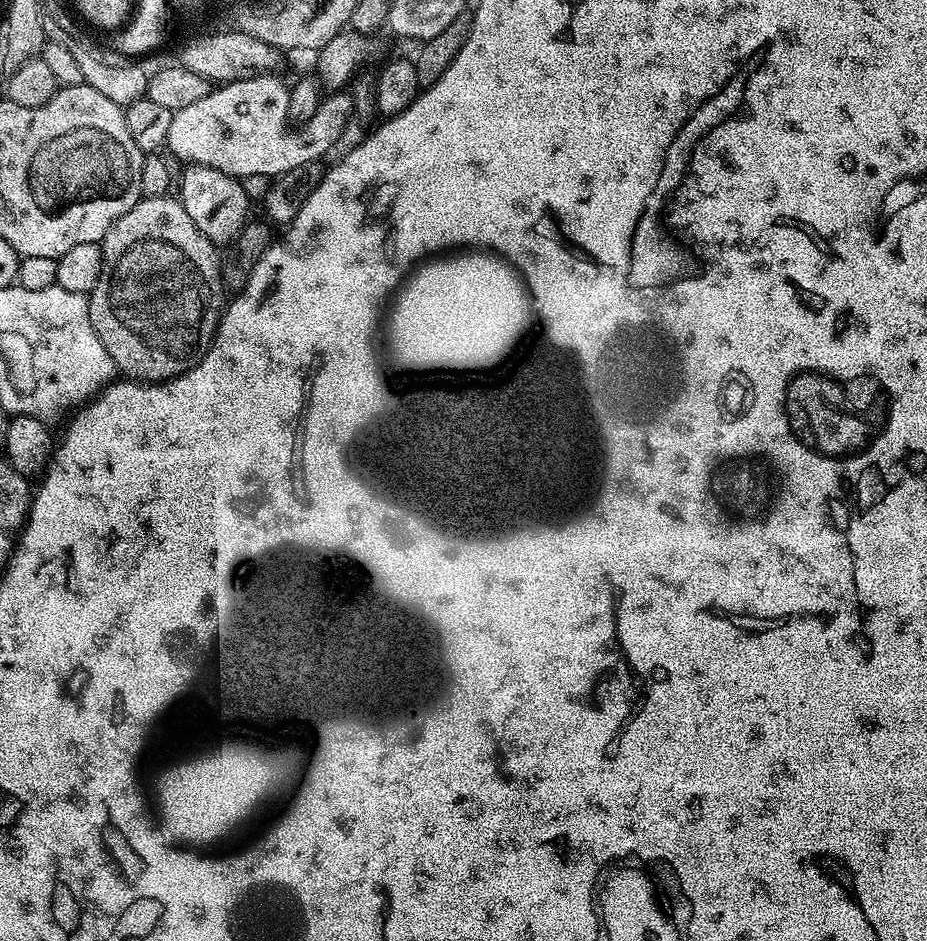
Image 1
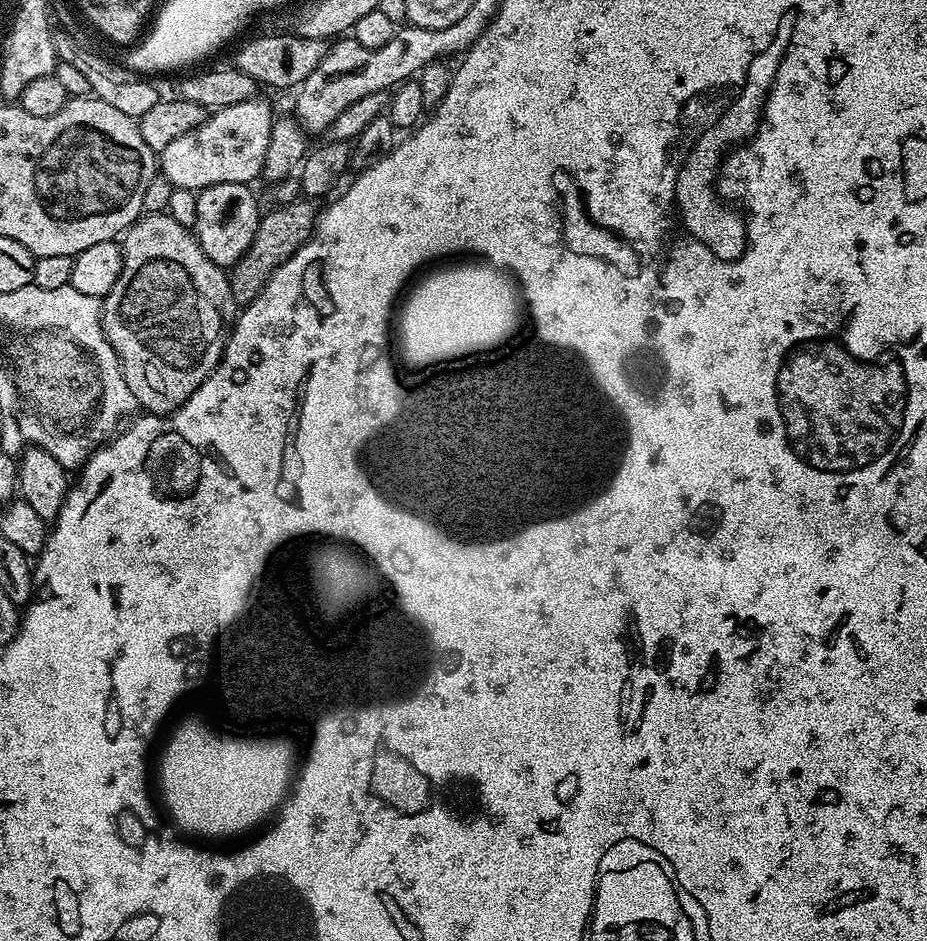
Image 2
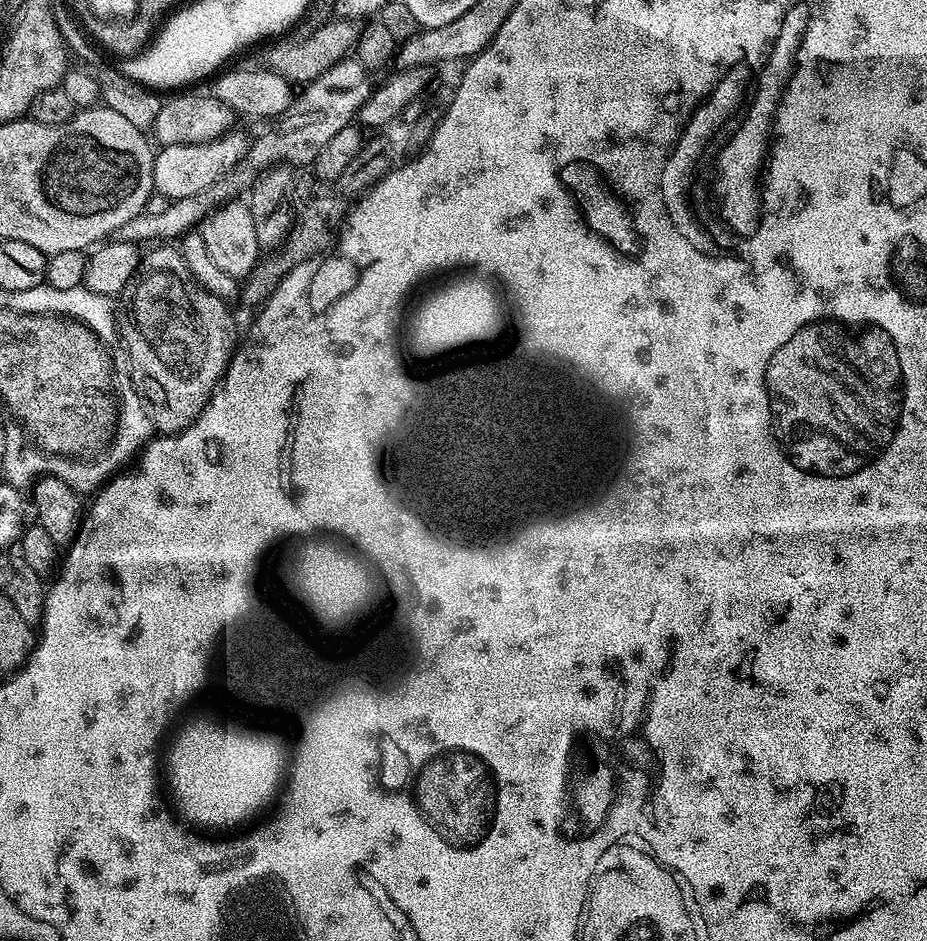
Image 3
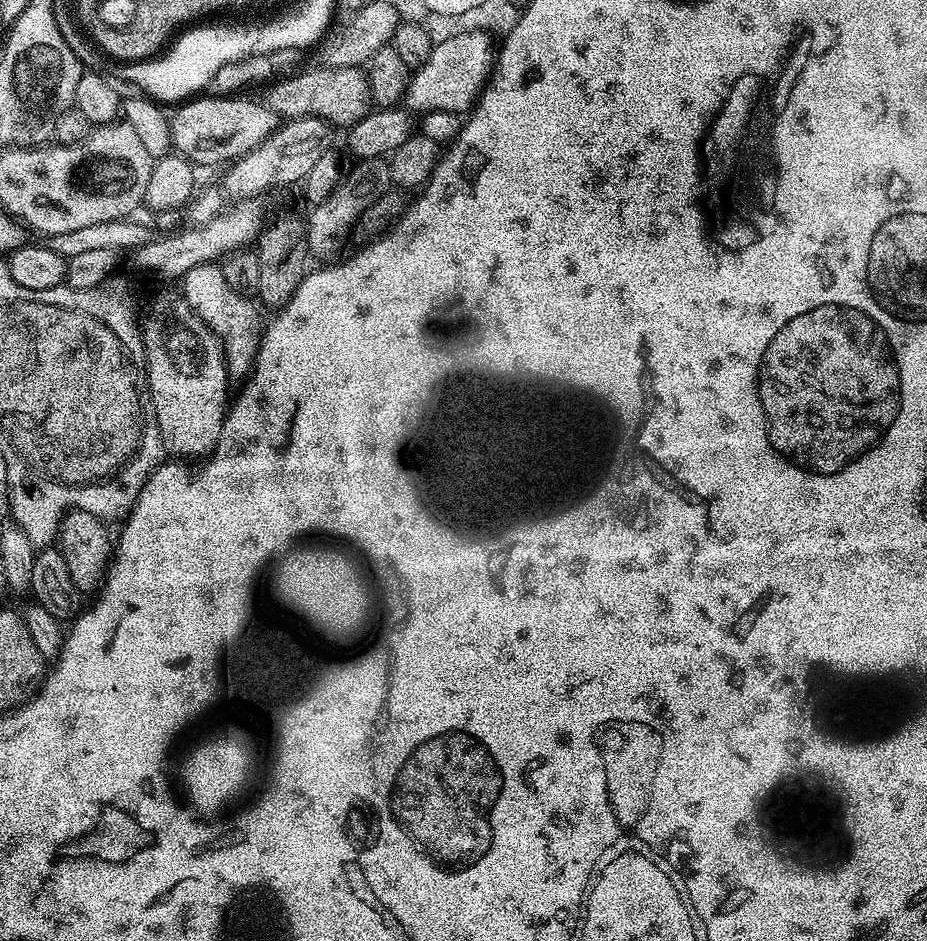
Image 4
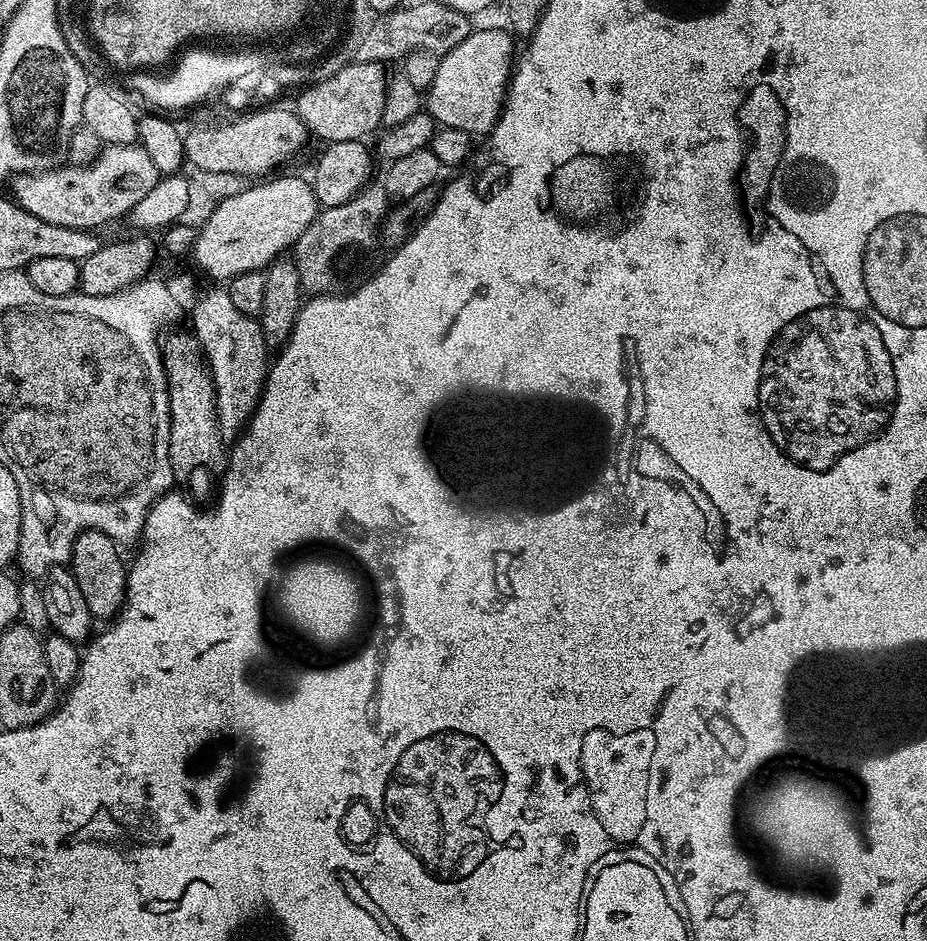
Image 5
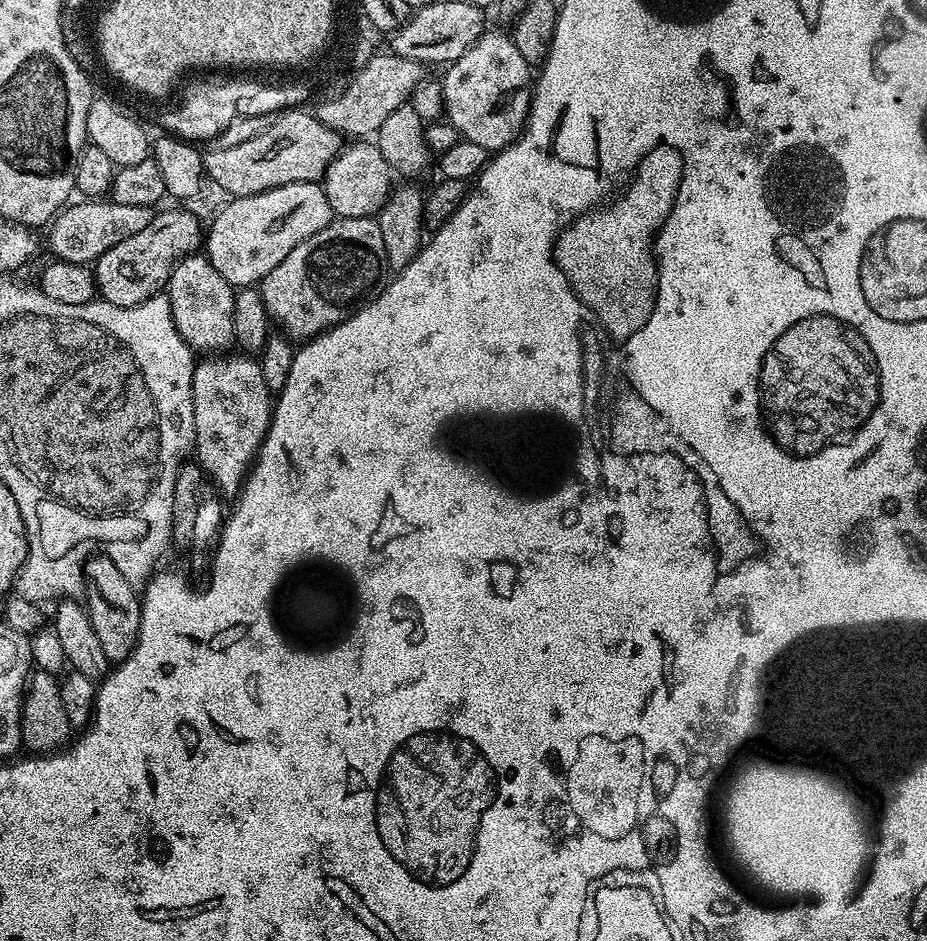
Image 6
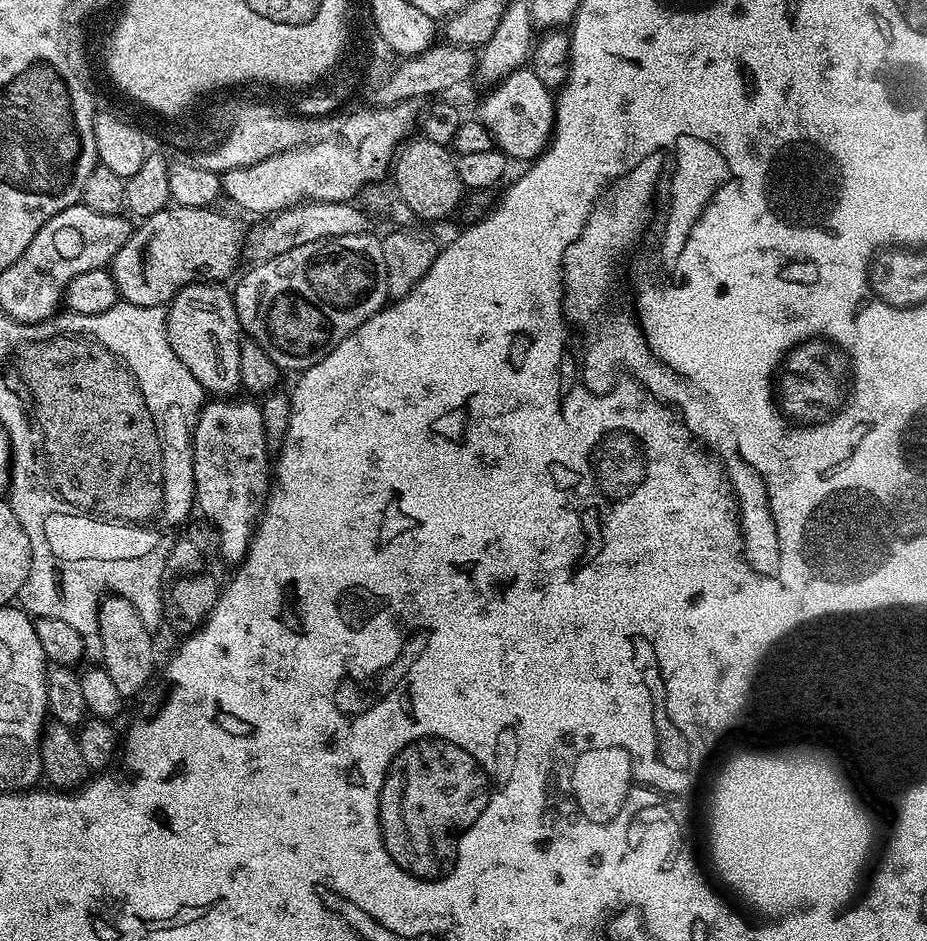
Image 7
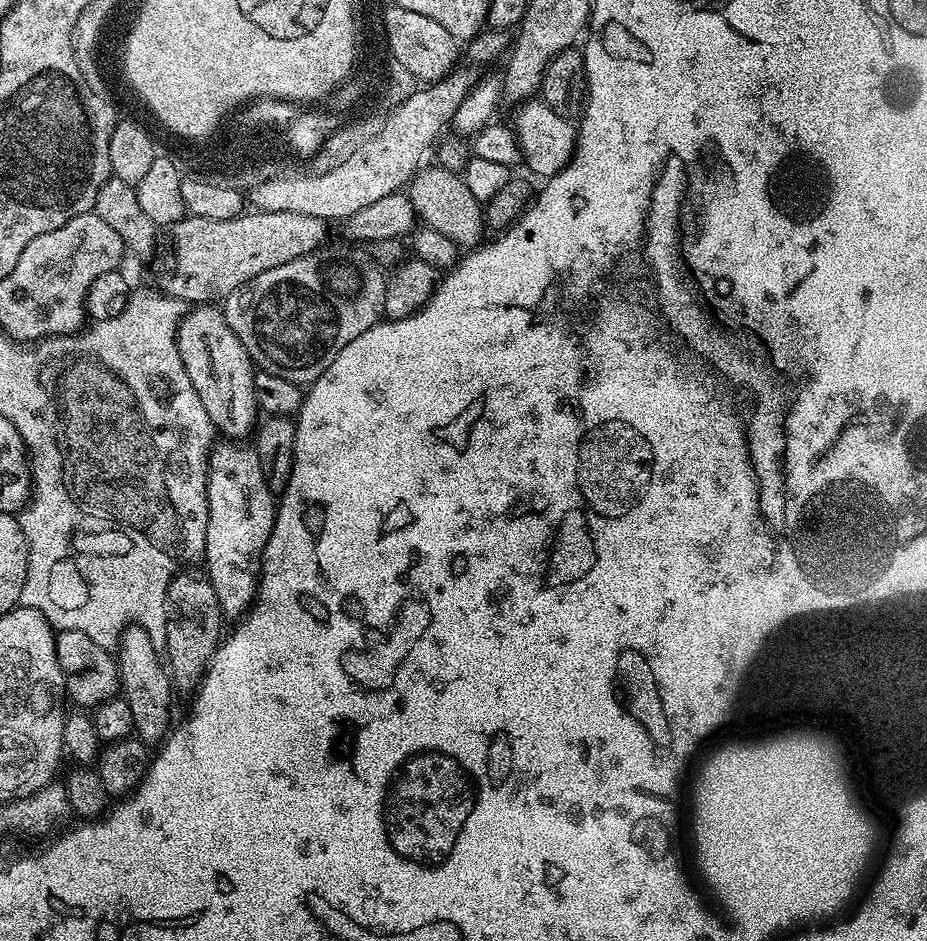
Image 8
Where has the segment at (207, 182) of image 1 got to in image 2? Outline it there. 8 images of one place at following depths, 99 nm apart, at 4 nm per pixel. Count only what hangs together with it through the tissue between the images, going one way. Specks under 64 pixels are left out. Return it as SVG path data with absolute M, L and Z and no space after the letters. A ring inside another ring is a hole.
M222 182L196 192L197 216L194 223L194 235L200 249L218 267L225 270L232 267L246 254L250 242L254 242L254 234L260 225L262 208L256 205L253 189L238 182Z

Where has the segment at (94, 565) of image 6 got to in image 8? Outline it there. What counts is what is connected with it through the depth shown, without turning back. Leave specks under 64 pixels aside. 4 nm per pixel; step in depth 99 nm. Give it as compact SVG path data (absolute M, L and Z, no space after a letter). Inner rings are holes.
M131 623L121 632L118 651L114 656L116 671L120 673L119 691L122 699L130 706L135 735L148 746L159 745L167 737L170 731L168 719L172 716L172 694L174 695L173 683L162 663L161 653L156 653L156 648L157 641L150 638L147 630L140 624Z

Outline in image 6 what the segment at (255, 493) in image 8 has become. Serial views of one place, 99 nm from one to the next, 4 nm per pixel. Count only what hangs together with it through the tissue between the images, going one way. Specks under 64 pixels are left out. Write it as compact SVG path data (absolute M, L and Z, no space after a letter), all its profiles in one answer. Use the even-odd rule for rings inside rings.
M238 352L236 356L230 356L231 354L216 354L204 358L204 361L200 361L193 367L192 374L192 405L194 406L194 426L195 426L195 438L193 440L194 454L201 471L205 473L211 480L212 483L223 495L230 494L230 496L237 495L240 489L243 487L247 475L251 471L252 465L255 463L255 458L260 450L261 443L268 435L269 422L272 420L272 410L274 407L274 398L266 386L266 382L263 381L262 370L259 361L248 354Z

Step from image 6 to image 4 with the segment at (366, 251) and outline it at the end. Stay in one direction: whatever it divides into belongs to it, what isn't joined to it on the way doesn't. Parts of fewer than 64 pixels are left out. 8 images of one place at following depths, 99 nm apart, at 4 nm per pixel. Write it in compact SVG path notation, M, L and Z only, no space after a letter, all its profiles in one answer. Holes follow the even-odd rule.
M385 157L370 158L361 160L355 165L357 168L352 173L345 175L340 180L336 189L321 204L315 205L311 209L312 213L307 213L306 223L308 226L308 239L313 245L320 248L336 248L340 244L340 239L344 235L349 235L350 229L360 219L370 205L376 200L381 200L389 195L392 183L392 165Z

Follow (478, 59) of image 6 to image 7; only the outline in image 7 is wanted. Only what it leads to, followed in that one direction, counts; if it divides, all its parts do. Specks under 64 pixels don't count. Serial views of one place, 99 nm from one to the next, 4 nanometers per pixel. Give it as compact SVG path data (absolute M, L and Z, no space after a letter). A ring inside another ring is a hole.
M531 67L515 68L495 85L496 88L480 104L478 119L488 128L492 143L513 161L531 162L544 153L556 127L556 107L553 93L538 82Z

